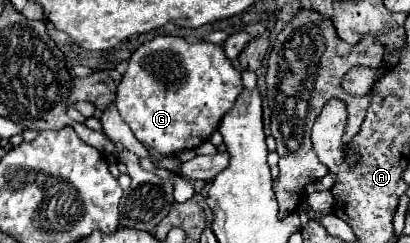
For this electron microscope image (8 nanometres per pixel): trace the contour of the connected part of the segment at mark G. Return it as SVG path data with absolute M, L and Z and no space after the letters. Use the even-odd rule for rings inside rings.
M156 36L132 54L128 70L118 86L116 108L122 120L132 128L134 136L150 150L152 158L162 160L166 154L176 154L202 144L218 128L222 116L234 106L242 88L240 72L226 60L226 56L222 56L222 46L208 42L188 44L184 38L176 36Z

